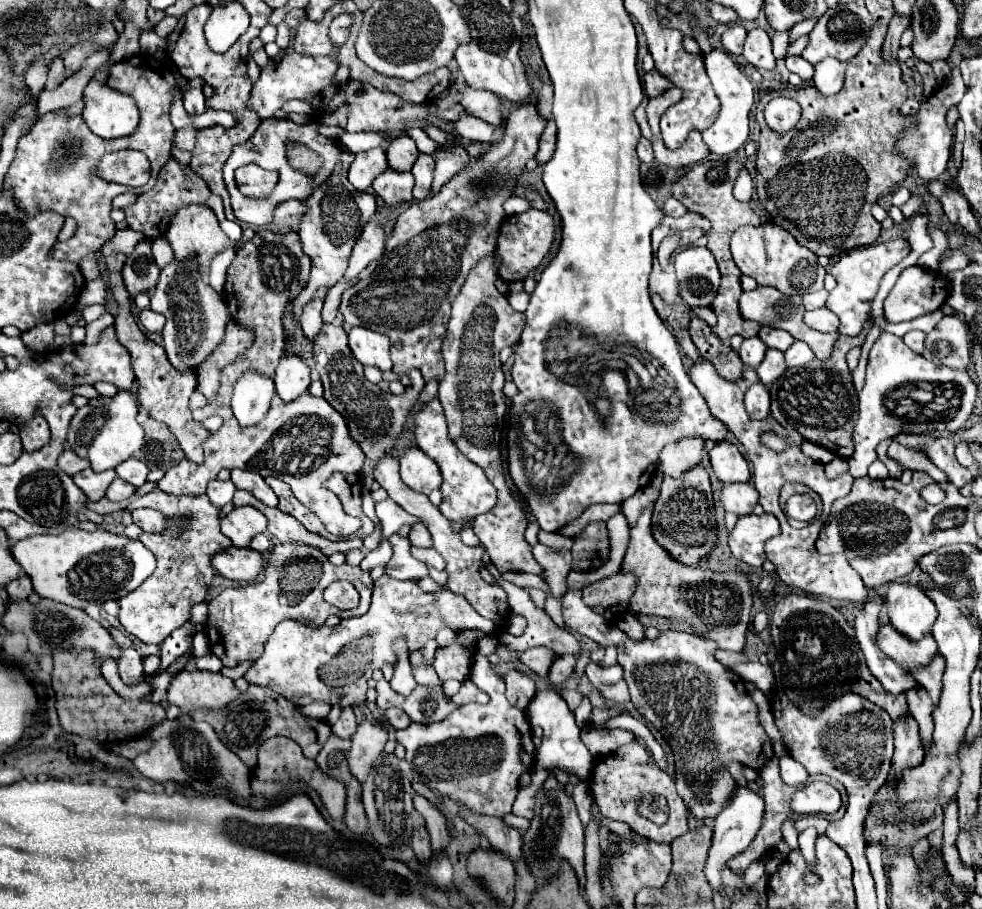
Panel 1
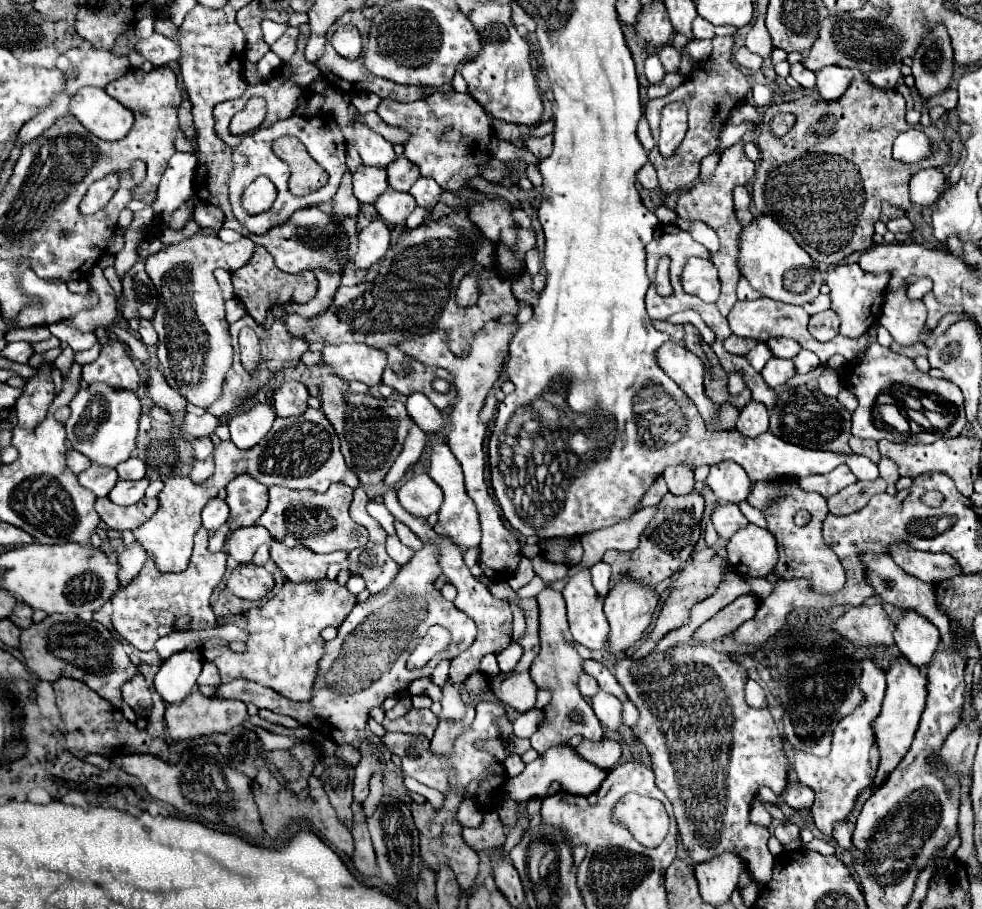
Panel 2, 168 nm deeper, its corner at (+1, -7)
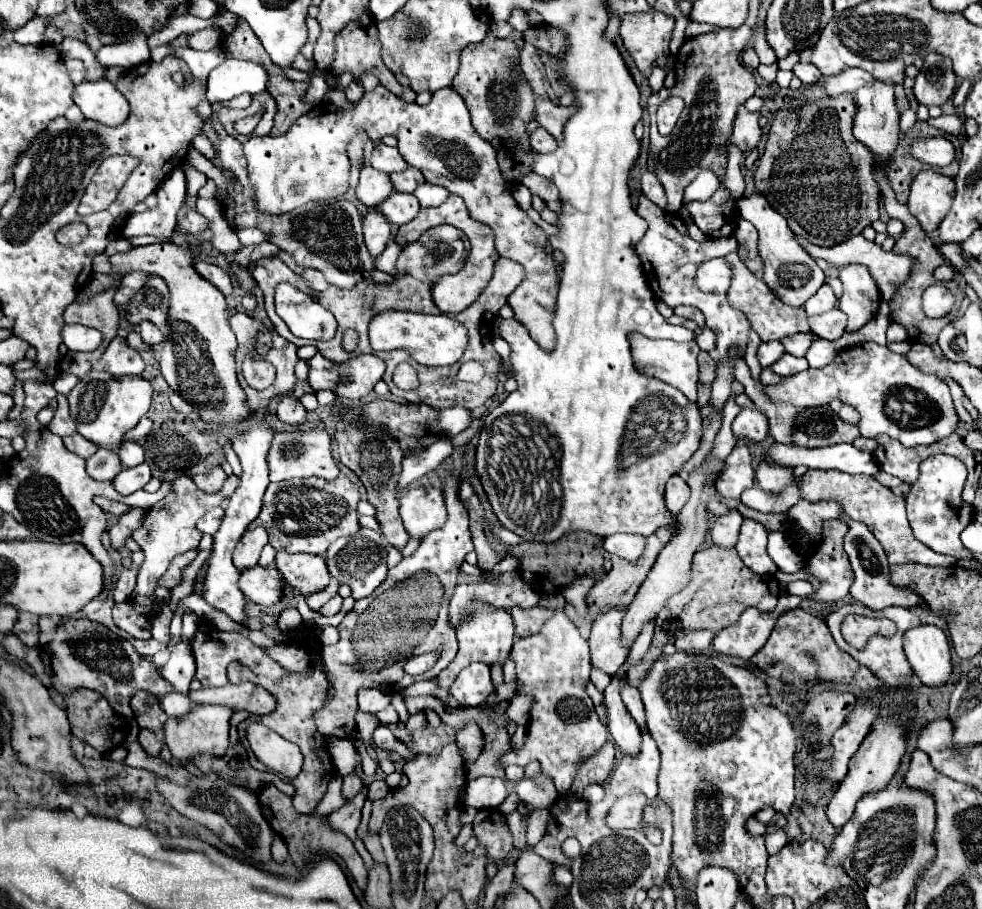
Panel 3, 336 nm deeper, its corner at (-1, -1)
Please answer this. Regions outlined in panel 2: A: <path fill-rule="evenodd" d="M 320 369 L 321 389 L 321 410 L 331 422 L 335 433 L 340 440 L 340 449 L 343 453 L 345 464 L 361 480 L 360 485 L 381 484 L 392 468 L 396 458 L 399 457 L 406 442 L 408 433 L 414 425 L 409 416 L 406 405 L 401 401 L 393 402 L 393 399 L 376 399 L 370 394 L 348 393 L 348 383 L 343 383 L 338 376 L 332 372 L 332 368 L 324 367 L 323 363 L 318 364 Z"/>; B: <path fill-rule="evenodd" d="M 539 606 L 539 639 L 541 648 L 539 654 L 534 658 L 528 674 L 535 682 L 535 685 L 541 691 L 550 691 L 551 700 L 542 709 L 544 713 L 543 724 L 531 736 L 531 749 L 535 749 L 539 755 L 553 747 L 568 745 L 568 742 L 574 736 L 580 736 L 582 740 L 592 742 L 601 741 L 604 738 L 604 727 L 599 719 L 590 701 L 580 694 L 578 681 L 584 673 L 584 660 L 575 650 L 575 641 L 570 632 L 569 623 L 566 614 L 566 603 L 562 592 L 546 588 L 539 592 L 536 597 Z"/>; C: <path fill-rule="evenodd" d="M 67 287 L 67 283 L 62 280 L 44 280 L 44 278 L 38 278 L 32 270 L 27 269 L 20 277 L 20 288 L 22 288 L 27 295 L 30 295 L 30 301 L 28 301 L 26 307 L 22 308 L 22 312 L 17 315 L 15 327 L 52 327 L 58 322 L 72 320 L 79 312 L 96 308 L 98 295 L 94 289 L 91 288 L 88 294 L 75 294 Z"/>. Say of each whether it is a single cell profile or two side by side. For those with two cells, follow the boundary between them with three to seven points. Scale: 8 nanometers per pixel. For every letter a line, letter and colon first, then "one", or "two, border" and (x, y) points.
A: one
B: one
C: one

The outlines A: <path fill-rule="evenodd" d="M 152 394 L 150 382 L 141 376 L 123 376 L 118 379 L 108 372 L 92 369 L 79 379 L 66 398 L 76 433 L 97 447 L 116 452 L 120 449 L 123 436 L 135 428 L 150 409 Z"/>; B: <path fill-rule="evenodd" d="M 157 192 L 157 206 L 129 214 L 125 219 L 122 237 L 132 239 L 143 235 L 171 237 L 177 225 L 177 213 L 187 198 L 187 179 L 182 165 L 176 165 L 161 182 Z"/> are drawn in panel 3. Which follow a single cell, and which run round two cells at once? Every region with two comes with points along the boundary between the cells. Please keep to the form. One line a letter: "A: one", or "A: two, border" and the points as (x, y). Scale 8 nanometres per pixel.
A: one
B: one

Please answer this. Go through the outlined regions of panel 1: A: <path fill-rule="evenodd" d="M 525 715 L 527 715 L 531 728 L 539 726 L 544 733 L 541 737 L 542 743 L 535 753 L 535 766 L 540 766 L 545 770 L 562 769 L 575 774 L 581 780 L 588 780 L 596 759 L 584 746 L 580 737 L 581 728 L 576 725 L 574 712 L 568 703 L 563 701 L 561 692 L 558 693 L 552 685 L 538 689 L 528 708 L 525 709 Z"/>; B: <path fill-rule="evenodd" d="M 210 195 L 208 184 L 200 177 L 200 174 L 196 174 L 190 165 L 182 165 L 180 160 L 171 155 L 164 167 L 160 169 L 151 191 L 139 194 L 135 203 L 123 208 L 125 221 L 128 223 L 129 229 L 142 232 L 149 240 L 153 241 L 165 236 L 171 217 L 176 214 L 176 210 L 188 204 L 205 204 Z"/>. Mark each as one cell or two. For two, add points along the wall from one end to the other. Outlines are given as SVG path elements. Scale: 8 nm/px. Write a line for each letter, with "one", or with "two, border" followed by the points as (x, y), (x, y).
A: one
B: one

